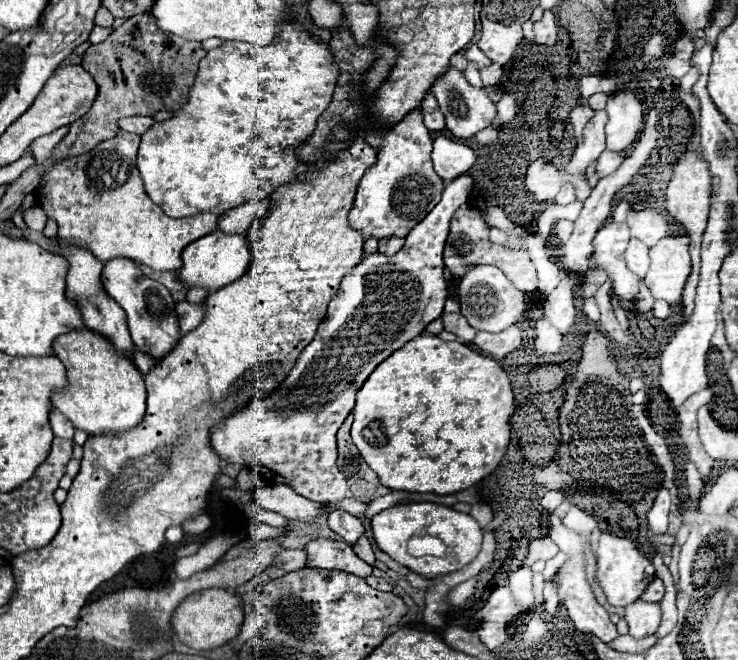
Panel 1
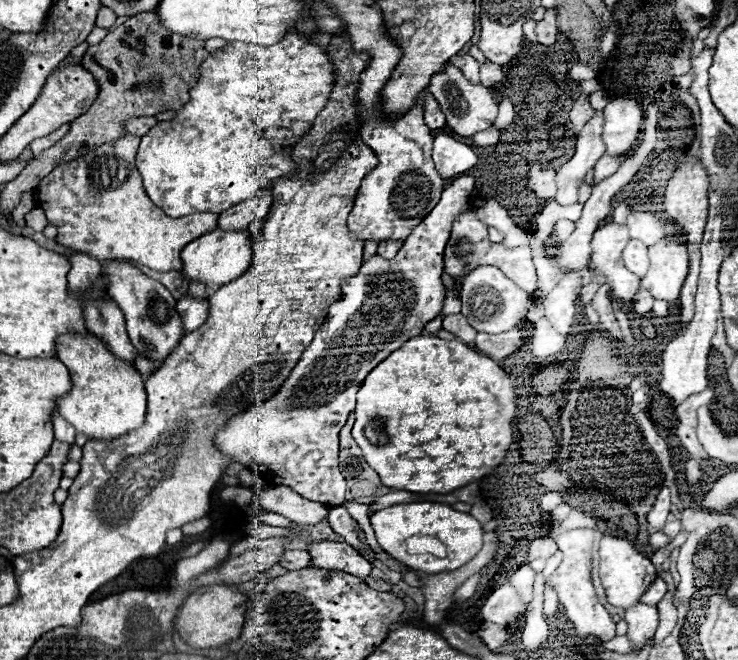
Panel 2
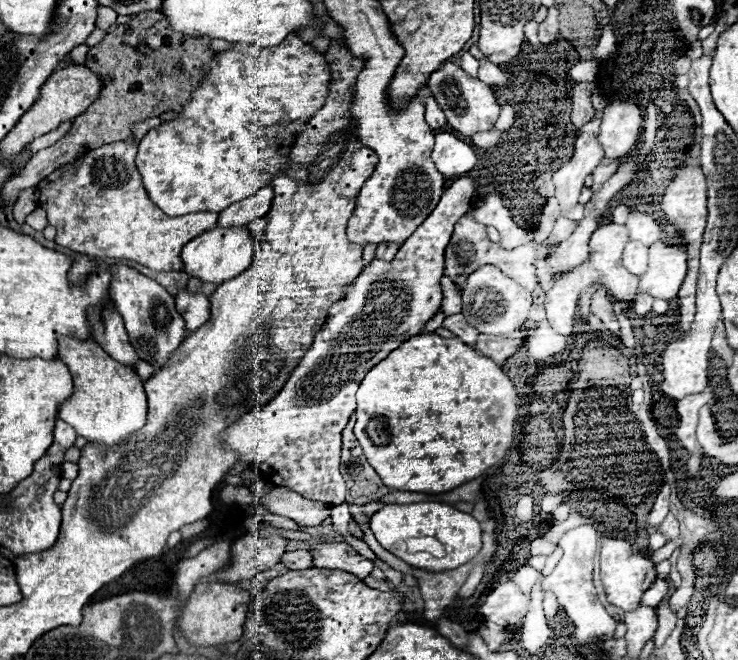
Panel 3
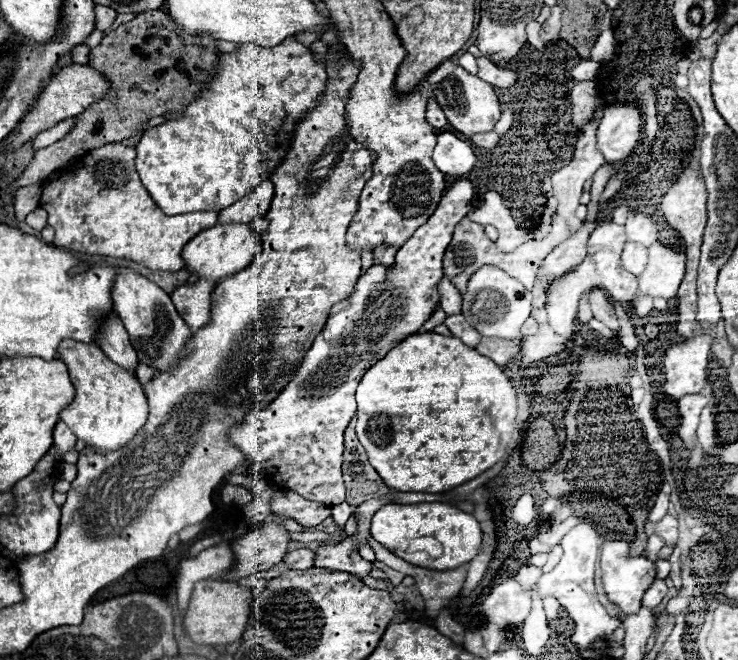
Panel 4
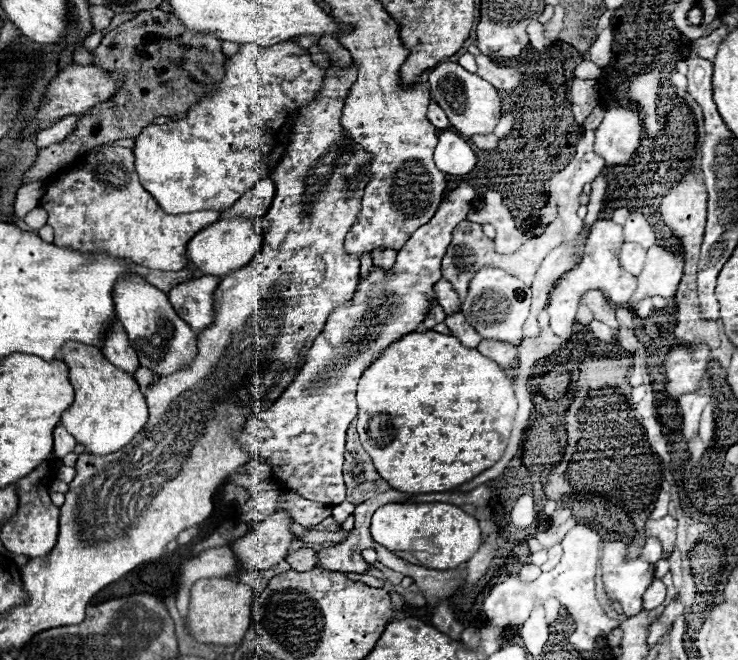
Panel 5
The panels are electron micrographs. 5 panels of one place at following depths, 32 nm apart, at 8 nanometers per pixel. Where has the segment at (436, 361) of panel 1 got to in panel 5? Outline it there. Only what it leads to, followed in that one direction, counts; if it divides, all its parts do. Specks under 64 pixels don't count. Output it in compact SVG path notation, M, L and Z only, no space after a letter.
M412 332L394 342L358 382L358 424L360 442L372 458L378 474L400 492L428 494L448 492L476 478L494 466L508 444L516 414L512 380L490 358L466 348L454 336L438 332Z

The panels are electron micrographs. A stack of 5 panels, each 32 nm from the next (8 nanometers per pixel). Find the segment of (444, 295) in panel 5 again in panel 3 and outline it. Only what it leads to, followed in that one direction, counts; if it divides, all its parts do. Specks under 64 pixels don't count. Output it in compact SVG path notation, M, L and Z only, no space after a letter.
M442 276L442 290L444 290L444 300L442 300L442 312L446 316L450 314L458 314L460 312L460 290L456 288L456 284Z

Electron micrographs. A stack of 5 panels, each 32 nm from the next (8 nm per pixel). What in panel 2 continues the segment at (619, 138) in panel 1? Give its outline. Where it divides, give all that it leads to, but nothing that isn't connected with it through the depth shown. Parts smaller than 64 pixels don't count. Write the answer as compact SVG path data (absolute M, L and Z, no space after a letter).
M624 94L618 98L612 98L608 106L604 108L606 124L604 124L604 142L608 154L626 154L632 144L636 142L642 126L644 110L640 108L638 100L632 98L632 94Z

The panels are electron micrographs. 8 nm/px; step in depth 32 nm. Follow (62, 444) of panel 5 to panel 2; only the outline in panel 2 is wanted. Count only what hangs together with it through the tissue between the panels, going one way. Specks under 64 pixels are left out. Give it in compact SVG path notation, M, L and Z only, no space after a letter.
M58 412L52 414L52 424L54 424L54 436L60 442L66 442L66 444L72 444L74 442L74 436L76 436L74 426L70 426Z

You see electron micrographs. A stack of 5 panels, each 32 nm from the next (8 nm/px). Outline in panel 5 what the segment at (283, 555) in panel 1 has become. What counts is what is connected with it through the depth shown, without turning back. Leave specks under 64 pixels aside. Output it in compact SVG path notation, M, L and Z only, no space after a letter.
M300 548L300 550L292 552L292 554L288 554L286 562L290 564L290 568L294 568L298 572L306 572L306 570L316 566L316 558L318 556L316 556L316 552L312 548Z

